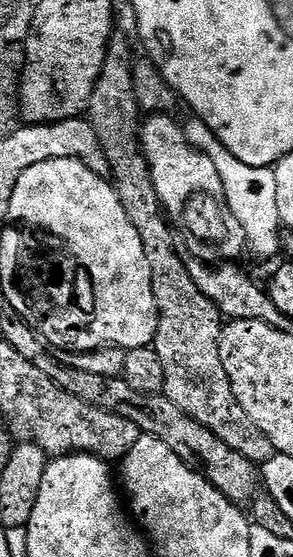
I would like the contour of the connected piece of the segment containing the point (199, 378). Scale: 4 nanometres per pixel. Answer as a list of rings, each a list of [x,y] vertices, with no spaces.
[[[120,34],[113,35],[106,50],[102,74],[88,103],[86,119],[94,126],[94,134],[98,134],[98,142],[106,154],[111,183],[122,202],[122,210],[126,210],[130,222],[134,222],[138,230],[138,238],[142,238],[146,258],[150,262],[154,298],[158,306],[154,347],[158,358],[162,358],[162,370],[166,370],[162,395],[170,398],[170,402],[174,402],[182,414],[218,434],[218,438],[222,438],[230,450],[238,450],[238,454],[262,466],[274,455],[274,449],[270,438],[266,438],[266,434],[262,434],[262,430],[250,422],[246,410],[242,410],[242,406],[238,406],[238,398],[234,398],[230,378],[222,366],[220,311],[214,302],[210,302],[210,298],[206,298],[206,294],[202,294],[202,290],[198,290],[198,286],[194,286],[194,278],[190,278],[185,257],[176,253],[178,240],[174,229],[162,215],[150,166],[144,157],[144,147],[140,145],[142,113],[138,98],[134,98],[133,63],[131,42]]]

